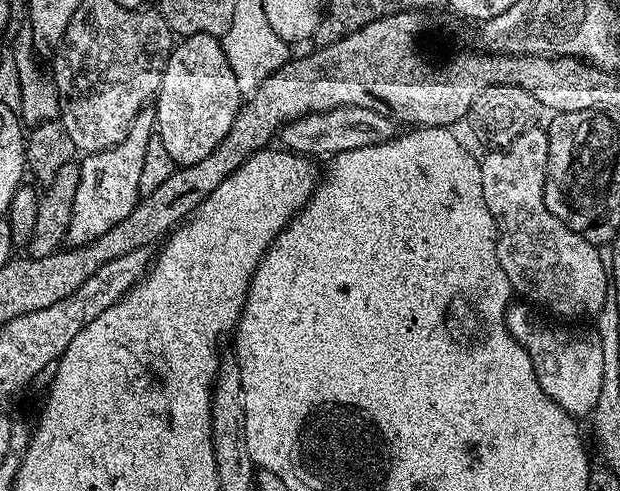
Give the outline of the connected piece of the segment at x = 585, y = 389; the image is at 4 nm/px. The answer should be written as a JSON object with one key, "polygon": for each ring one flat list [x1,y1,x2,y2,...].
{"polygon":[[515,301,507,308,507,328,509,333,525,349,525,353,529,353,529,357,533,361,535,376,545,394,553,401,557,401,557,405,561,405,561,409,565,409,571,415,576,417,590,416,597,404,597,397,600,396,601,377,604,372,601,341,594,330,578,331,575,328,578,326,575,325,550,327,549,324,543,323,542,317,544,318,530,302]]}

